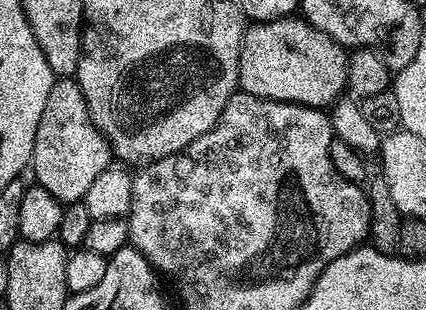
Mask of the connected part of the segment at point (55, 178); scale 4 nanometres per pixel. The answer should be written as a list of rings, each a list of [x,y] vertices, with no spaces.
[[[72,78],[53,79],[42,119],[38,121],[38,134],[34,134],[30,172],[36,175],[35,183],[50,190],[61,204],[75,204],[83,201],[94,178],[109,168],[113,160],[112,147],[94,126],[80,85]]]

